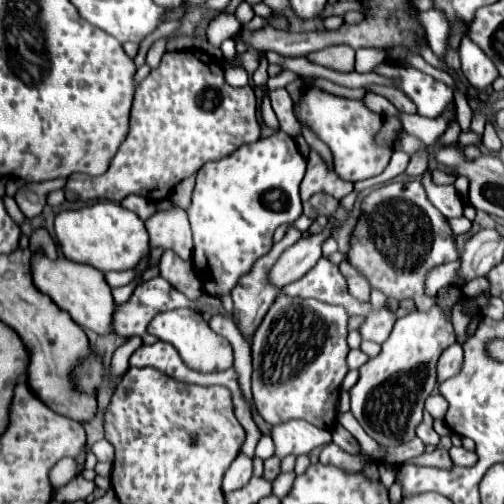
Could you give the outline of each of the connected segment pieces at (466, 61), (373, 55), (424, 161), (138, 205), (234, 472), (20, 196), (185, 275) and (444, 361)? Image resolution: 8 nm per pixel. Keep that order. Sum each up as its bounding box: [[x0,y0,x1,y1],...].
[[460,35,500,89],[355,49,386,73],[406,151,428,177],[122,195,156,221],[222,453,252,493],[14,179,66,219],[160,249,202,299],[438,343,464,383]]

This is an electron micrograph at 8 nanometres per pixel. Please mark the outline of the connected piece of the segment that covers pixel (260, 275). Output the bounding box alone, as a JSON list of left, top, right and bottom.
[232,227,302,341]

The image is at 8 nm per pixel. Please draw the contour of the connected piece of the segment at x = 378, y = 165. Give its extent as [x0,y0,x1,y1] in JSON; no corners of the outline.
[294,89,392,181]

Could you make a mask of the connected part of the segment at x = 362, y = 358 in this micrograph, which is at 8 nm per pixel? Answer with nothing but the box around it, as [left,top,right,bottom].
[346,349,368,369]

